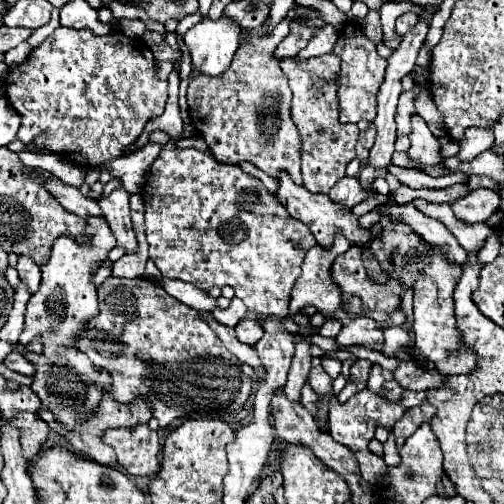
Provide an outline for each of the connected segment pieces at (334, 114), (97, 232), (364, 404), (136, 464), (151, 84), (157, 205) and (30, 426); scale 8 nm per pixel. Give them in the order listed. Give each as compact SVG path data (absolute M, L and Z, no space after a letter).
M326 53L310 59L280 59L280 69L290 81L292 97L292 119L302 137L302 179L304 187L310 193L328 193L344 175L346 165L356 157L356 141L358 127L354 123L340 125L338 123L338 107L336 107L336 75L340 73L340 59L336 55Z
M90 217L86 221L84 235L88 237L84 243L78 243L68 235L54 241L50 259L42 265L40 289L28 301L24 331L20 335L20 343L28 343L28 339L34 339L34 335L44 335L44 355L28 355L30 363L36 367L32 391L40 397L42 405L68 427L76 423L76 419L86 419L86 415L92 413L104 395L104 391L100 391L92 381L108 383L106 371L96 371L84 353L68 347L68 343L76 339L76 331L80 331L80 327L84 327L84 323L98 311L92 277L94 271L108 259L110 249L116 247L116 237L104 217Z
M364 389L360 393L356 393L352 399L348 399L346 403L340 403L335 395L332 395L332 399L329 403L329 430L332 439L336 439L338 443L342 443L344 447L348 447L352 453L354 453L358 463L360 474L364 481L368 481L370 485L374 487L380 487L384 485L382 477L388 473L388 467L381 457L378 457L368 451L368 443L370 439L374 439L374 431L376 427L386 427L386 429L392 429L394 423L410 409L410 407L416 407L422 404L422 401L427 401L426 391L411 391L404 390L402 393L402 399L396 401L396 403L390 403L386 399L382 399L380 395Z
M140 425L132 431L112 429L104 433L104 443L112 445L118 455L118 463L134 477L154 475L158 467L158 435L148 425Z
M58 27L44 43L40 43L28 59L12 67L4 79L4 91L12 109L20 115L22 123L16 133L24 145L32 145L38 135L46 133L42 149L34 153L50 151L72 163L84 167L100 167L110 159L124 155L124 151L136 151L132 145L138 141L146 123L164 113L168 99L168 81L156 77L156 61L144 43L124 39L122 33L116 35L94 35L90 29L68 29Z
M162 149L142 187L142 201L150 259L164 277L192 283L204 291L230 285L250 311L288 317L292 285L300 277L304 255L316 245L316 239L304 223L288 215L276 193L270 193L260 179L244 173L238 165L216 163L212 155L198 149Z
M20 413L10 421L10 427L20 431L20 445L22 457L30 461L36 453L42 451L44 443L48 441L48 423L42 421L36 413Z

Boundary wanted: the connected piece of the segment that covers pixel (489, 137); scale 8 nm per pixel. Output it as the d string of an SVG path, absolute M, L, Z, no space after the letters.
M468 127L464 133L464 139L460 141L460 153L458 157L462 161L470 161L482 151L488 151L494 143L494 133L488 127Z

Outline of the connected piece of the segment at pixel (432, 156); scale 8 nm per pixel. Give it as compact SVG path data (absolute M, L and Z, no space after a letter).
M420 115L412 117L412 147L408 149L408 157L412 161L412 169L424 167L442 167L444 157L440 155L440 141L430 133L426 121Z

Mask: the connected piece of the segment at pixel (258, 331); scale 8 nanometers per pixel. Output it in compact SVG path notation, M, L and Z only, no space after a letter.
M244 319L244 321L240 321L240 323L236 325L236 335L238 335L238 339L240 339L242 343L246 343L246 345L252 347L256 341L262 339L264 329L262 329L262 325L260 325L258 321L254 321L254 319Z

